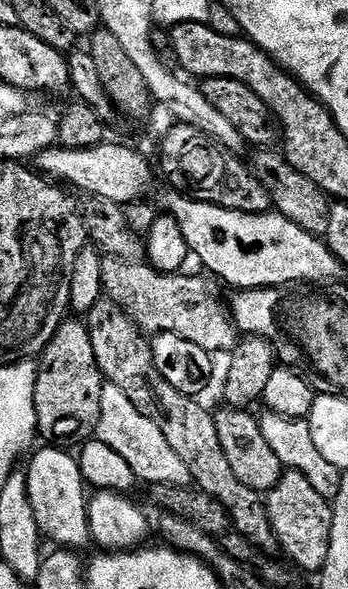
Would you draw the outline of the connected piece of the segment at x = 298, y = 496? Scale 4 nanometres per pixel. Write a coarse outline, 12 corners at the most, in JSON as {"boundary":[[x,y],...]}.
{"boundary":[[288,470],[267,491],[279,549],[319,572],[332,502]]}

